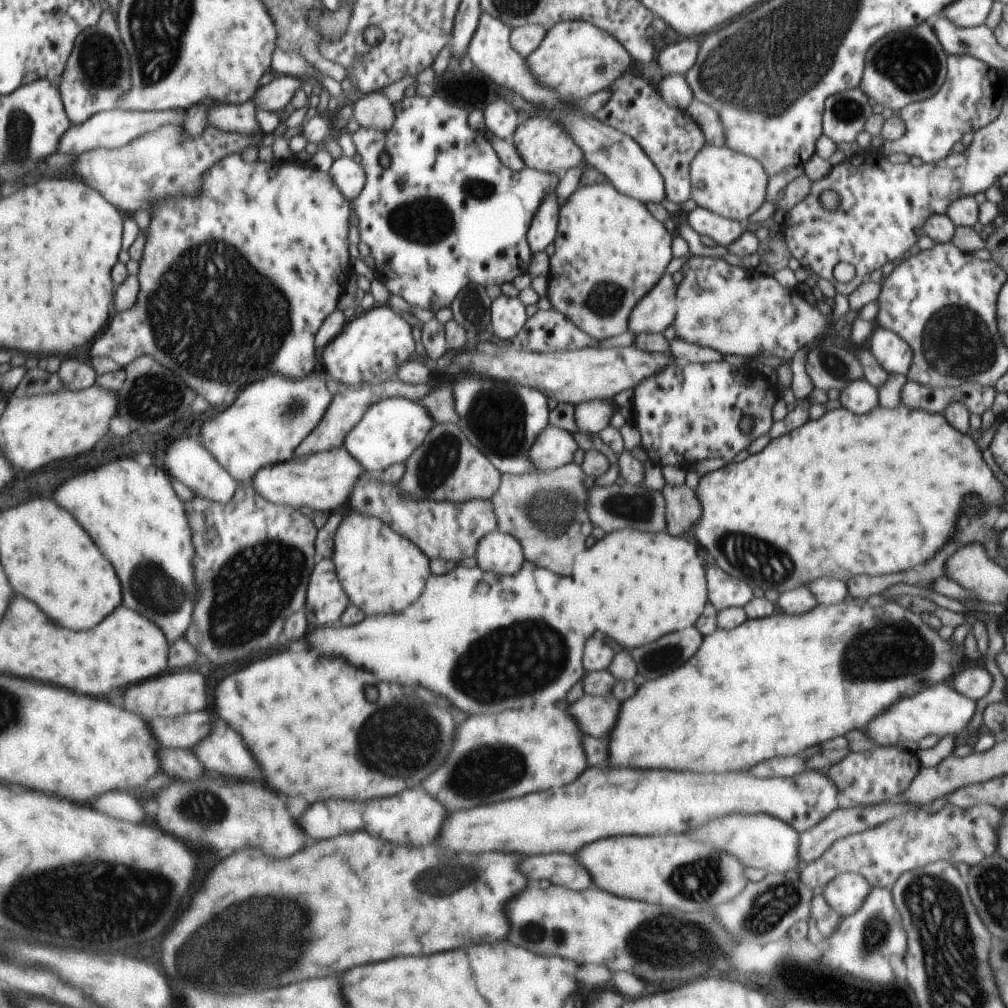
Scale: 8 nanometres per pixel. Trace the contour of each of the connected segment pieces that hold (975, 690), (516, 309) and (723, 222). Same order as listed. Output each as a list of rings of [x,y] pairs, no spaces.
[[[982,665],[971,666],[971,668],[959,670],[948,685],[957,694],[962,694],[965,698],[971,698],[976,702],[991,688],[991,674]]]
[[[499,295],[491,301],[489,316],[493,329],[491,334],[498,342],[509,341],[525,322],[525,310],[517,297]]]
[[[695,207],[685,216],[686,223],[697,232],[705,235],[715,244],[729,246],[741,236],[741,226],[736,220],[726,219],[705,208]]]

